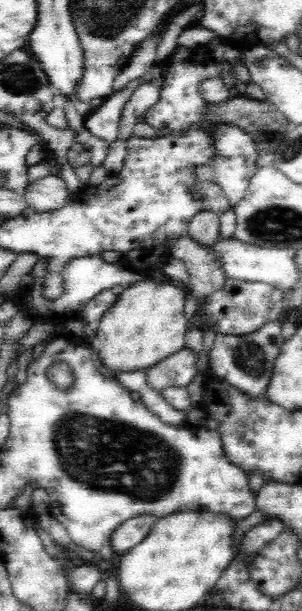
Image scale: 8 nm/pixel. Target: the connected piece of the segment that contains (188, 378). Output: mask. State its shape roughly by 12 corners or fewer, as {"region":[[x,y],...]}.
{"region":[[186,347],[147,370],[157,394],[187,387],[200,373]]}

